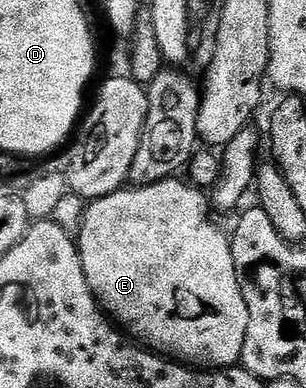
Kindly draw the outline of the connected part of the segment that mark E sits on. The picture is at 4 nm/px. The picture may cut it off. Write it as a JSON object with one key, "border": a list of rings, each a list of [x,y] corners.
{"border":[[[182,179],[157,181],[151,185],[137,187],[123,187],[107,197],[93,198],[85,206],[82,225],[76,232],[76,244],[82,255],[82,270],[88,279],[88,287],[94,292],[99,305],[139,346],[187,367],[201,367],[206,371],[228,369],[237,366],[242,360],[244,339],[248,331],[248,303],[244,303],[244,295],[236,279],[236,267],[232,263],[232,251],[230,250],[230,237],[222,234],[214,226],[214,221],[210,218],[212,206],[207,194],[195,184],[191,184],[189,180],[178,180]]]}

